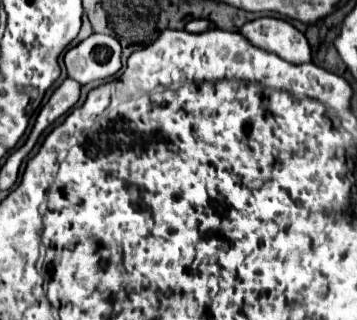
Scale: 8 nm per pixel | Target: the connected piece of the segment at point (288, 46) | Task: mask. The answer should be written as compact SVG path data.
M260 17L246 23L240 33L250 39L252 45L272 51L284 61L290 63L308 63L310 61L310 45L290 21L276 17Z

